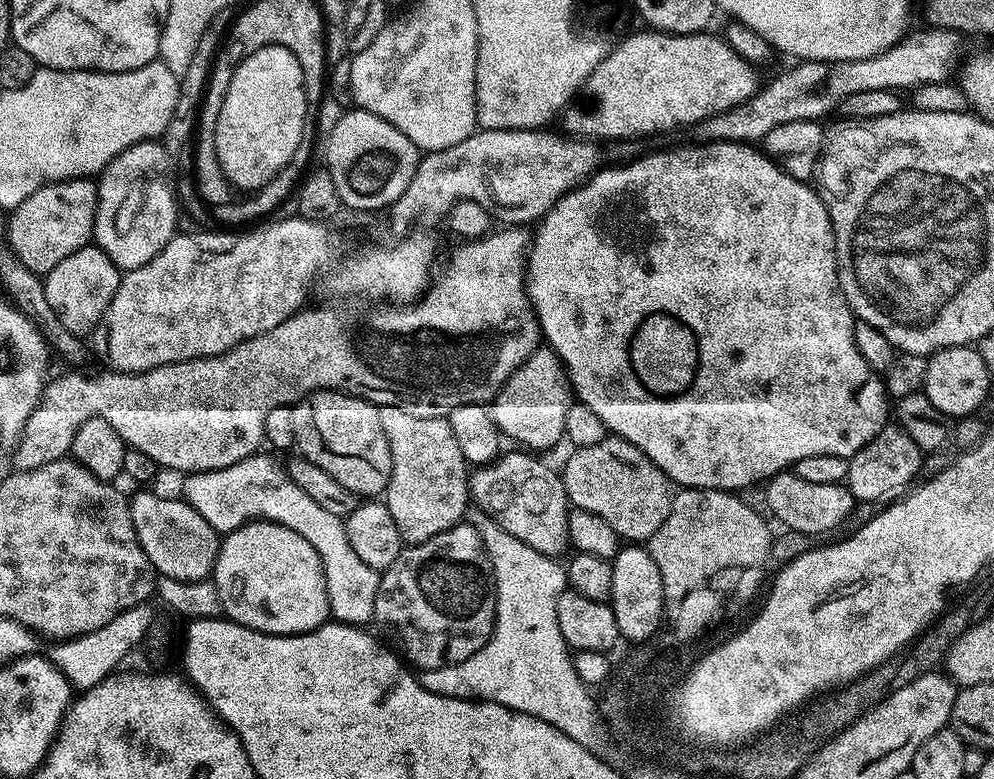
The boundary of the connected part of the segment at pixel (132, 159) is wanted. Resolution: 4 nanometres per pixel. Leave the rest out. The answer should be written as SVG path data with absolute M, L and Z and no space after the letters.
M156 140L138 142L115 156L98 177L92 231L95 247L102 249L121 270L146 266L177 235L176 212L170 153Z

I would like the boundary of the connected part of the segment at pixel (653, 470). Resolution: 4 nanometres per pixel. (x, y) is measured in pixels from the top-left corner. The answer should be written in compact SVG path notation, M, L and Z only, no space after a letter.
M609 434L605 440L598 442L598 446L578 448L571 454L573 456L565 462L564 468L562 467L562 479L572 508L598 514L598 518L603 518L605 522L610 522L610 526L614 526L614 530L624 542L647 542L654 530L658 530L658 526L666 522L666 514L670 514L672 505L674 485L662 469L654 466L654 462L650 462L650 458L646 458L646 454L638 450L638 446Z

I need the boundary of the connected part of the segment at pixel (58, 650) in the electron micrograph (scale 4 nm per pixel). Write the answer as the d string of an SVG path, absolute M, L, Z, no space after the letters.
M147 603L139 604L118 614L113 620L106 622L106 626L90 634L53 643L49 647L52 649L46 652L47 659L68 679L73 689L83 690L94 687L117 671L123 665L120 663L131 654L132 648L138 647L140 639L144 634L146 636L149 633L150 627L148 626L152 622L152 612L148 607Z

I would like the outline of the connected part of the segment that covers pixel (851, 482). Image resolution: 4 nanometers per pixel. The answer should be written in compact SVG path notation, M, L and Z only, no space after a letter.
M886 426L849 459L846 487L856 502L891 501L913 483L911 480L920 472L920 459L922 453L910 434L906 434L898 426Z

